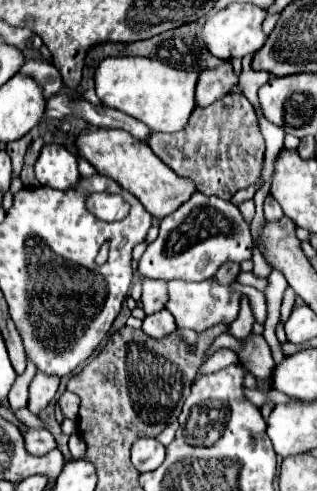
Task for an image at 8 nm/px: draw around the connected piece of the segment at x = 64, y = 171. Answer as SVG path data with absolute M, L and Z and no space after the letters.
M54 143L42 147L34 171L40 185L52 189L70 189L70 185L76 185L80 177L76 157L66 147Z

